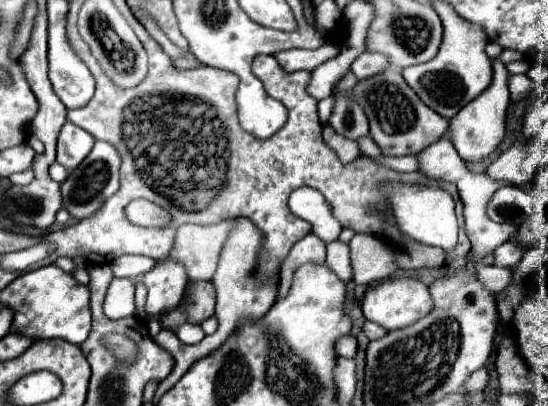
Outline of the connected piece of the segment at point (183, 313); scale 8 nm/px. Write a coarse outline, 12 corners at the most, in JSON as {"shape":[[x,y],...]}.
{"shape":[[189,281],[181,308],[161,316],[163,328],[201,324],[214,315],[211,282]]}

